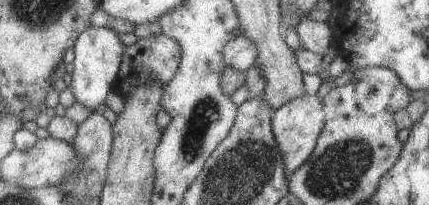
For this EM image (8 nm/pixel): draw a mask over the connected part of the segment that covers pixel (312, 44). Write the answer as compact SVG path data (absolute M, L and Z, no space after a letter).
M303 16L293 29L298 34L301 47L311 53L322 57L328 46L332 45L331 30L326 22L319 23Z

